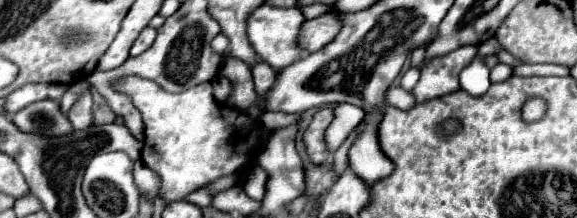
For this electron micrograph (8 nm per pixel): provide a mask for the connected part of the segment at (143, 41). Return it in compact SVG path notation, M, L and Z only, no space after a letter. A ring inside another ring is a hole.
M147 27L139 35L138 39L133 43L130 49L130 56L135 57L142 54L146 49L148 49L154 42L157 36L157 30L151 27Z

